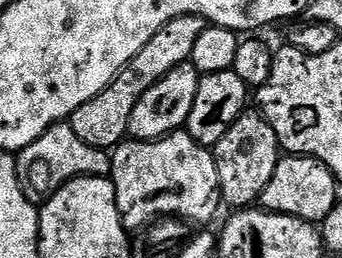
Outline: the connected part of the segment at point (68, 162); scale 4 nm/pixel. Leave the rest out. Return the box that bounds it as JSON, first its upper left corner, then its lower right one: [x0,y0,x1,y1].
[16,123,113,203]

